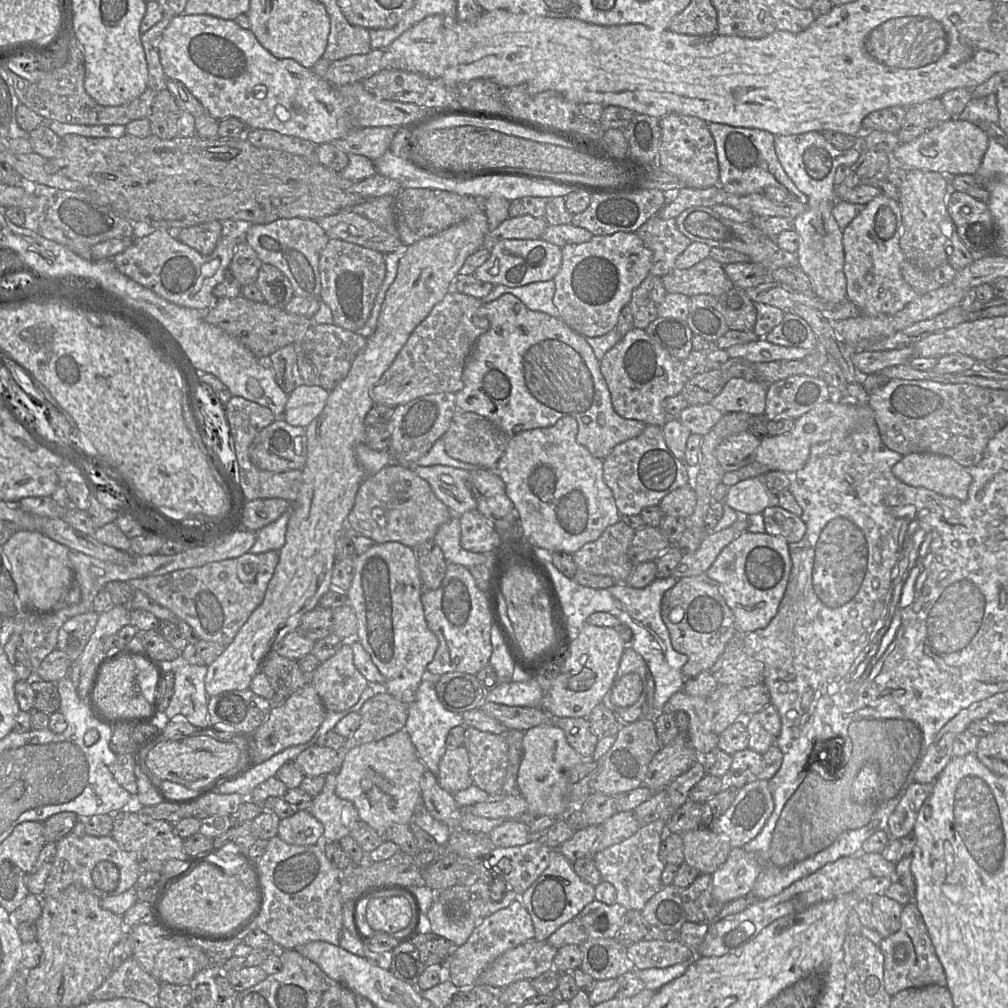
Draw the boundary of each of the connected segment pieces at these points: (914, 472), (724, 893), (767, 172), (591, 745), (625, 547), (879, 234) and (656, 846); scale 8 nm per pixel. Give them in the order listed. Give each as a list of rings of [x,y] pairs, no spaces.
[[[911,453],[893,467],[902,482],[932,490],[942,496],[966,500],[972,482],[968,469],[946,455]]]
[[[732,848],[724,864],[712,874],[712,894],[722,905],[749,895],[760,872],[757,857],[743,848]]]
[[[708,123],[714,138],[719,165],[719,185],[735,195],[763,193],[768,186],[783,187],[804,205],[808,197],[798,189],[780,163],[774,146],[775,136],[757,128],[731,126],[722,123]]]
[[[560,718],[555,720],[555,724],[563,730],[569,745],[583,759],[592,757],[598,738],[587,718]]]
[[[620,519],[595,541],[573,553],[573,560],[580,571],[609,576],[616,583],[624,583],[635,567],[628,555],[634,534],[635,530]]]
[[[883,193],[867,203],[864,210],[843,230],[847,300],[856,305],[862,314],[871,317],[895,314],[919,295],[904,280],[900,271],[906,259],[900,246],[901,234],[900,203]]]
[[[656,820],[642,825],[640,829],[631,837],[618,844],[609,846],[593,855],[595,865],[603,881],[609,882],[616,891],[616,903],[623,906],[626,910],[641,911],[645,904],[663,887],[661,875],[666,864],[659,857],[661,845],[661,834],[666,828],[667,821]]]

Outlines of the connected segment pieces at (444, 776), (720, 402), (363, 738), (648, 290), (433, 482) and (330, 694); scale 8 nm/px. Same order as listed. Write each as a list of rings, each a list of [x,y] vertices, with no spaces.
[[[464,746],[447,749],[439,762],[438,785],[451,794],[471,786],[470,762]]]
[[[731,378],[711,405],[723,415],[732,412],[765,415],[766,396],[767,385],[764,383]]]
[[[377,689],[377,693],[367,700],[359,710],[360,726],[337,750],[337,762],[335,770],[332,772],[339,773],[345,756],[354,747],[379,741],[404,730],[408,718],[407,706],[385,690]]]
[[[651,274],[633,290],[630,306],[635,328],[646,330],[649,324],[659,317],[657,308],[666,294],[661,277]]]
[[[444,465],[412,466],[431,487],[436,497],[457,516],[476,510],[477,499],[470,484],[470,472]]]
[[[344,642],[332,657],[318,665],[310,675],[310,683],[325,709],[331,712],[354,706],[369,685],[354,666],[350,642]]]

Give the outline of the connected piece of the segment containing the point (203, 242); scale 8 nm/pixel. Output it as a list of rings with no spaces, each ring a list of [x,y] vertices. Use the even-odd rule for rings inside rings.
[[[214,220],[183,228],[174,232],[174,235],[182,243],[206,256],[214,251],[221,238],[221,226],[220,221]]]

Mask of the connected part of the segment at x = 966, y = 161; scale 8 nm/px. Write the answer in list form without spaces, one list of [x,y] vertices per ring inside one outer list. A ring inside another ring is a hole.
[[[959,117],[941,123],[912,142],[899,144],[893,158],[916,169],[938,172],[952,177],[959,174],[975,175],[989,145],[988,134],[978,125]]]

